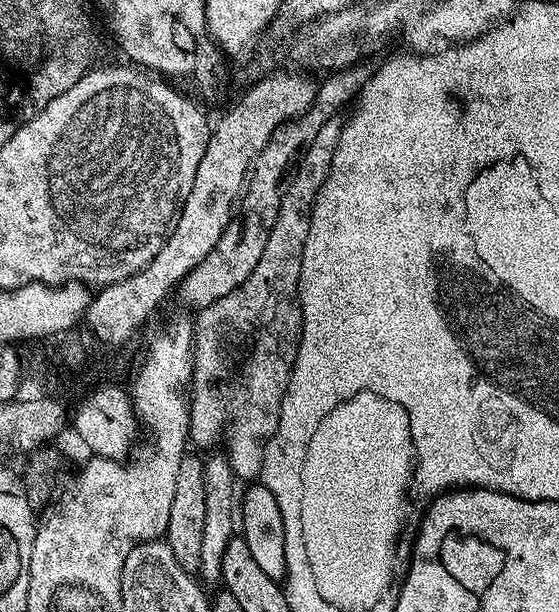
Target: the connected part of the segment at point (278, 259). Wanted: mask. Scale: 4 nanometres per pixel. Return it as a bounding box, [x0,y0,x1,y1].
[189,128,339,483]

